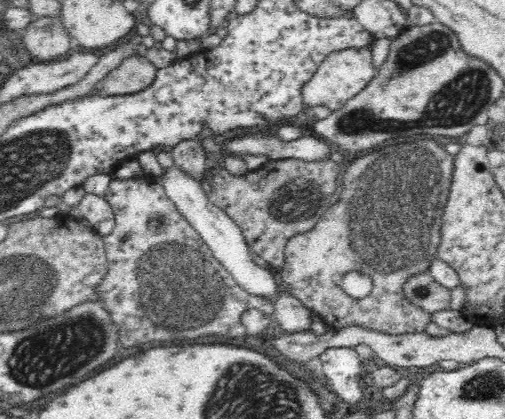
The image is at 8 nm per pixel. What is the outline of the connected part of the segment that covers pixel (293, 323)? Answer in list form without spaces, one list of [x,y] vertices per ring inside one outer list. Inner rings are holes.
[[[280,293],[273,301],[275,322],[286,332],[311,332],[312,312],[306,309],[296,298]]]

